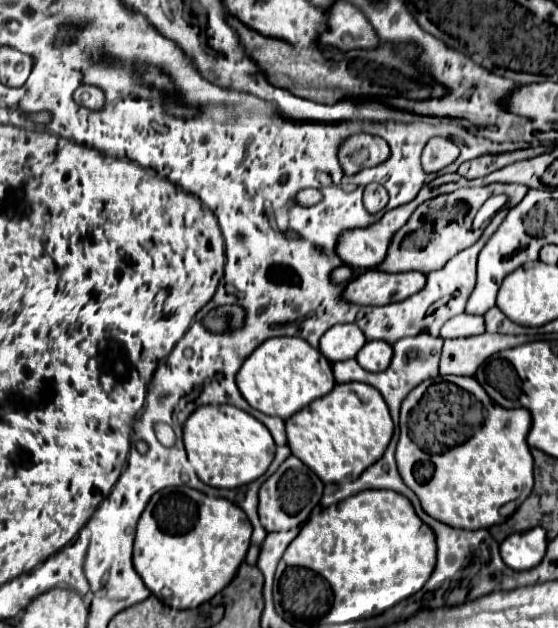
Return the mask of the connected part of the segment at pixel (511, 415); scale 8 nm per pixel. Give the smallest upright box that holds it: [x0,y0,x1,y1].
[395,375,533,529]

